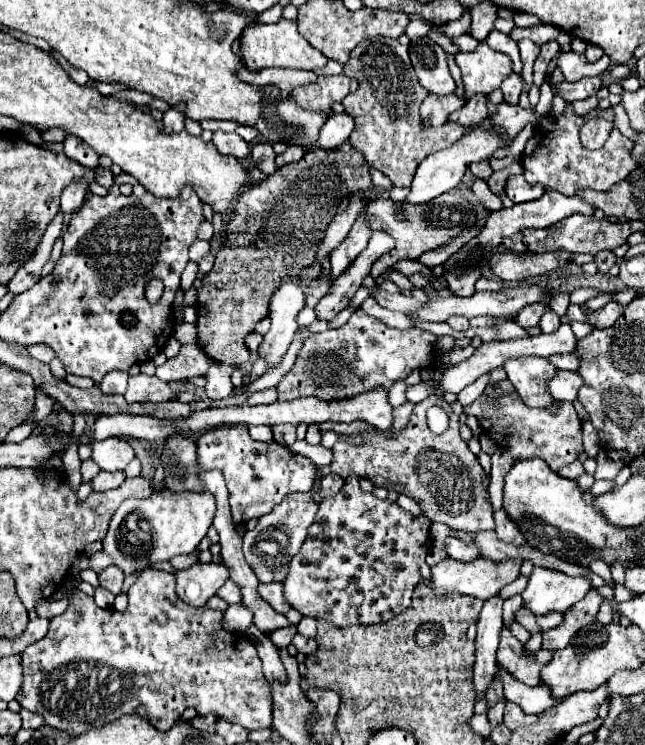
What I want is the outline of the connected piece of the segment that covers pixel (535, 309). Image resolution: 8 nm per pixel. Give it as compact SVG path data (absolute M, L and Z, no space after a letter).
M543 303L527 305L525 309L521 309L521 311L519 311L519 315L517 315L517 325L519 325L519 327L523 327L523 329L535 327L535 325L539 323L539 319L541 319L543 311L545 311L545 305L543 305Z

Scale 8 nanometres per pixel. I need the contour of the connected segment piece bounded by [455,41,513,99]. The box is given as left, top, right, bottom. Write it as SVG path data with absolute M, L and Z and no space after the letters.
M485 41L473 53L457 53L455 61L463 75L467 99L477 93L489 95L513 71L511 59L505 53L493 51Z

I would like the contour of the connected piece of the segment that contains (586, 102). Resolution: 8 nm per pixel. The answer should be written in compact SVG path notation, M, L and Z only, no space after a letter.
M589 97L589 99L583 99L583 101L575 101L575 103L571 103L571 107L573 107L573 113L585 117L585 115L589 115L589 113L597 107L597 103L599 103L597 97Z

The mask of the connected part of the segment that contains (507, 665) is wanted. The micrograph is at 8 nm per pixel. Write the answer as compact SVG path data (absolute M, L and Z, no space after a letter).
M505 627L501 631L501 643L497 649L497 663L503 671L511 673L515 679L525 685L539 685L539 671L551 659L551 651L539 649L535 653L527 653L525 645L513 637L513 633Z

